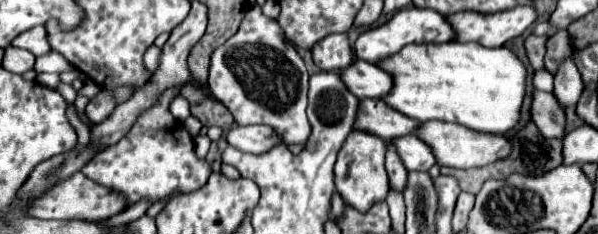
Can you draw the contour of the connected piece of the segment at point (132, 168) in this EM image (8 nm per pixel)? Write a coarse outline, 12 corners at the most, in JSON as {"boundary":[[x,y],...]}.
{"boundary":[[175,85],[83,167],[131,203],[211,175],[169,111]]}

